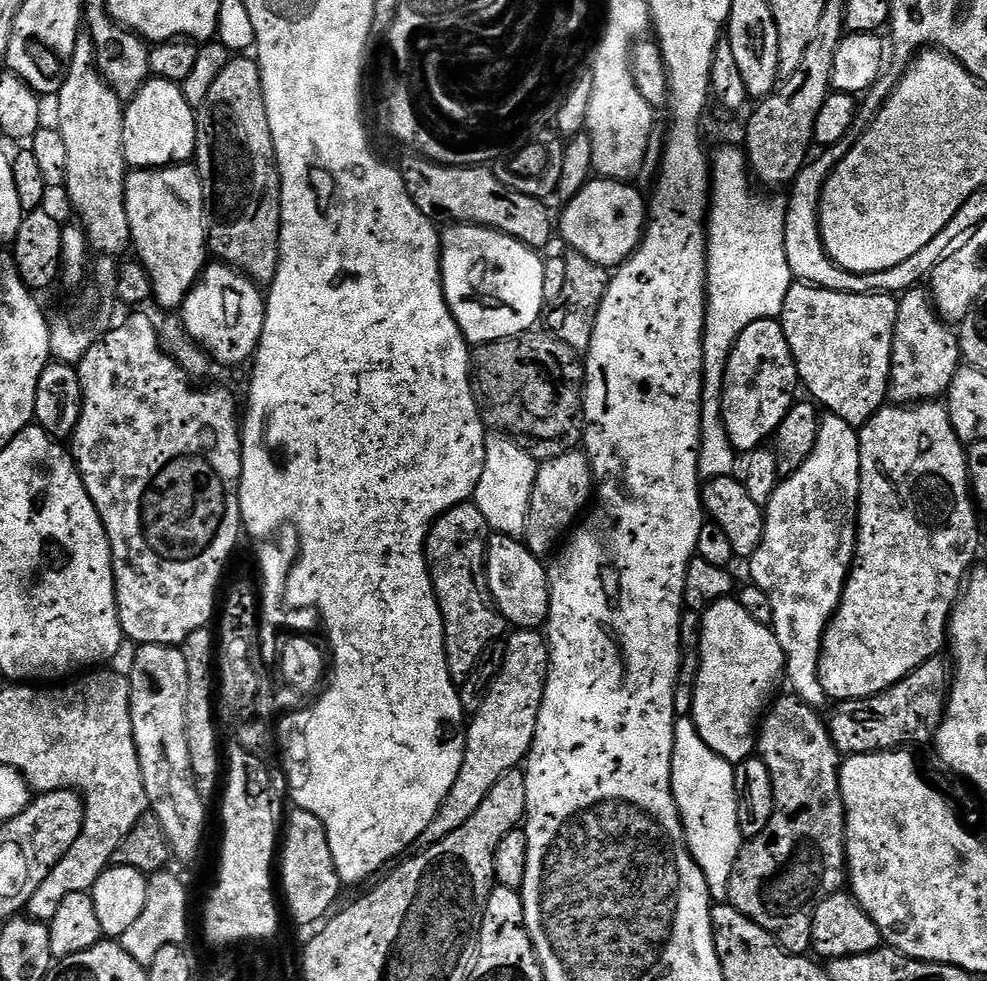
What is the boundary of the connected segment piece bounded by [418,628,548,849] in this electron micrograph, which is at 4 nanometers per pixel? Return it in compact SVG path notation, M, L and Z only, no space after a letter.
M522 628L513 633L506 640L504 665L488 685L486 702L482 702L482 706L467 721L462 770L458 770L458 778L454 778L454 786L450 786L450 794L446 794L438 814L434 814L434 822L430 822L430 826L426 826L426 830L420 835L418 844L421 849L442 842L446 834L454 834L454 830L461 828L476 813L478 806L482 806L486 794L490 794L490 790L498 786L506 773L517 771L527 761L528 753L532 750L544 697L544 684L548 680L548 642L545 633L540 630Z

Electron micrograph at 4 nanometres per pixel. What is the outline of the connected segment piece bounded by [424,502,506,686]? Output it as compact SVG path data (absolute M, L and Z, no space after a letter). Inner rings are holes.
M469 502L443 512L432 523L428 540L424 543L432 589L436 591L436 601L444 619L446 666L457 686L471 676L478 658L482 658L482 650L505 635L506 621L488 589L486 545L489 535L490 529L486 518L482 518L482 510L478 510L476 503Z

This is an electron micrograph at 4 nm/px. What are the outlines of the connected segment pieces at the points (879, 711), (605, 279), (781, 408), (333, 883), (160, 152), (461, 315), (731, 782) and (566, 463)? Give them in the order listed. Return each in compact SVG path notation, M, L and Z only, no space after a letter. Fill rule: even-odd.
M933 658L925 662L922 666L918 666L910 673L906 678L902 678L898 681L894 686L890 686L885 690L885 692L879 692L878 694L874 694L873 696L867 696L866 698L862 698L861 700L842 700L839 701L835 705L836 709L832 712L832 717L829 715L827 717L826 723L828 725L828 732L832 735L832 741L834 742L834 746L841 754L845 757L849 756L857 756L858 754L866 754L867 752L886 752L889 750L900 750L905 746L912 746L908 744L924 744L933 739L935 737L936 732L940 728L941 722L944 720L944 714L948 706L948 694L950 691L950 668L947 663L943 664L943 659Z
M569 251L564 256L564 261L566 262L566 282L562 286L562 294L558 294L558 298L551 301L547 309L546 328L558 342L570 346L578 354L584 354L587 353L592 341L594 322L598 318L602 298L606 298L610 272L598 262L590 262L590 258L573 251Z
M779 319L750 322L750 326L746 326L742 334L738 334L730 350L722 390L722 422L737 453L749 454L755 451L765 443L764 439L767 436L769 439L775 433L797 399L796 388L798 392L796 363L790 354L790 342L786 342L786 334L782 330Z
M301 808L292 810L286 816L282 828L282 851L278 856L278 876L284 879L284 896L288 899L288 908L300 924L319 925L333 911L332 903L342 891L334 858L330 854L326 829L322 822L318 822L318 818L314 818L314 814Z
M149 79L139 94L127 101L122 146L124 161L132 170L189 163L196 155L196 113L186 102L183 87L169 80Z
M453 223L452 228L443 229L440 232L440 280L444 284L444 297L448 303L448 308L452 312L452 316L456 319L456 324L464 333L465 340L473 345L488 344L491 340L505 340L511 336L521 336L523 332L535 329L537 327L536 319L541 319L542 313L546 308L546 301L542 294L542 274L544 273L544 260L541 253L535 248L528 248L522 242L518 242L514 238L510 238L501 232L495 232L492 228L484 228L481 224L461 224Z
M680 718L676 721L672 755L672 793L680 811L684 840L706 878L708 892L713 901L727 901L730 874L742 847L736 801L736 770L714 750L710 750L706 742L702 742L696 723L690 718Z
M573 450L558 458L543 461L536 469L536 481L528 511L528 526L522 533L523 543L528 545L528 549L535 556L551 557L554 549L561 543L560 532L567 533L581 519L593 496L592 464L583 451Z

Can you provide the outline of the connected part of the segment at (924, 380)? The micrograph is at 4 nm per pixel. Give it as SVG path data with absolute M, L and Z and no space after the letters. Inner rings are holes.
M920 286L908 289L896 305L892 365L888 379L888 400L896 406L939 401L962 366L957 333L936 315L931 295L922 289Z

